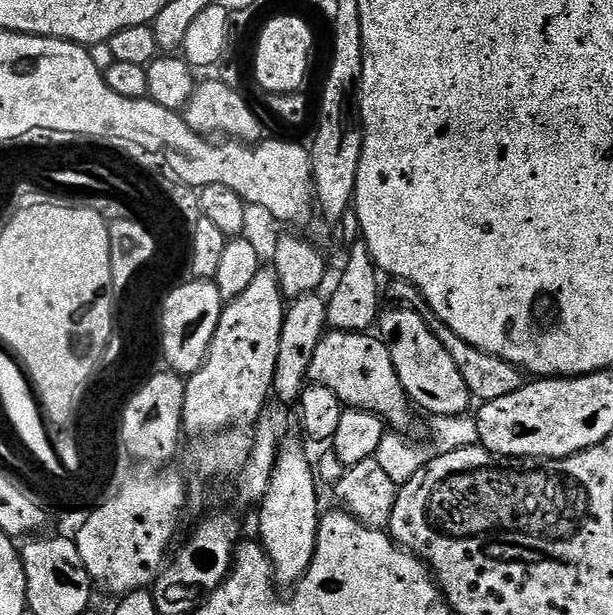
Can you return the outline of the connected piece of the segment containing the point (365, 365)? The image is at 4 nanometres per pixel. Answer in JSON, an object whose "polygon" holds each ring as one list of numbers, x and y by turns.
{"polygon":[[327,331,320,346,316,346,316,354,312,354,309,379,328,386,346,408,375,412,399,434,410,434,414,428,415,409,396,374,396,366,392,366,390,345,377,335]]}

